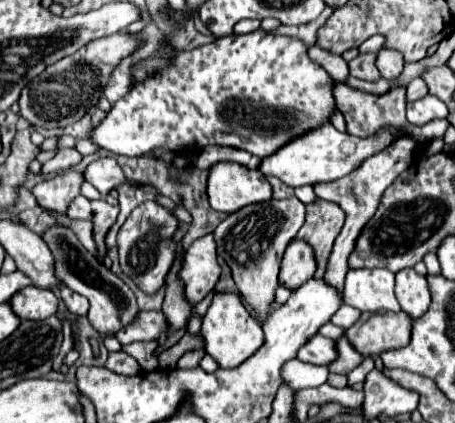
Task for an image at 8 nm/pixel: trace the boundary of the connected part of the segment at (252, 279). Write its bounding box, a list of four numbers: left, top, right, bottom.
[213,198,305,322]

